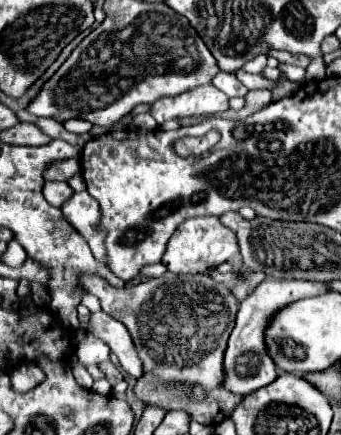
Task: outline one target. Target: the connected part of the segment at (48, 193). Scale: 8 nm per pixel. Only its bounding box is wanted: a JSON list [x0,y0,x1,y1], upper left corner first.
[44,181,74,207]

